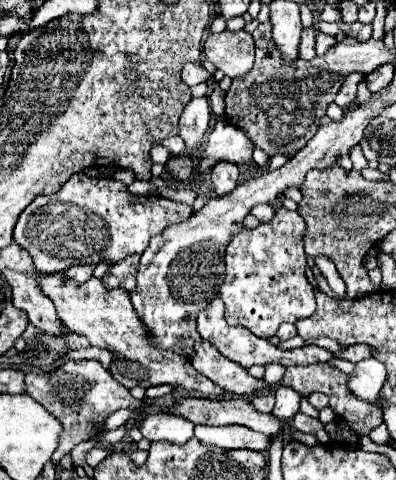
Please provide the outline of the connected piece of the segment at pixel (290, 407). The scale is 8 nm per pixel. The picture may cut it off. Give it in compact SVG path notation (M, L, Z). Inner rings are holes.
M277 386L275 388L275 408L273 408L273 416L277 416L279 420L289 420L291 416L295 416L299 412L299 400L301 396L287 386Z

